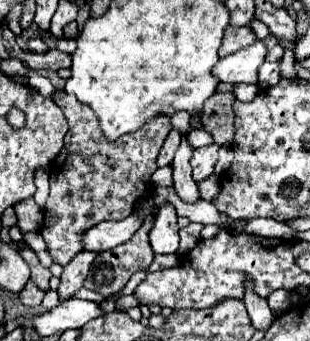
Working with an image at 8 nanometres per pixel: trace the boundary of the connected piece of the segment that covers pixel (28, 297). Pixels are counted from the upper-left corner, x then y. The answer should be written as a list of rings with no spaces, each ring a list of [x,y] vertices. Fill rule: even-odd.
[[[29,281],[27,285],[25,285],[25,289],[21,291],[21,303],[25,303],[25,305],[29,305],[29,307],[37,307],[37,305],[41,305],[41,301],[43,301],[43,297],[45,297],[45,289],[41,289],[41,287],[37,287],[33,281]]]

